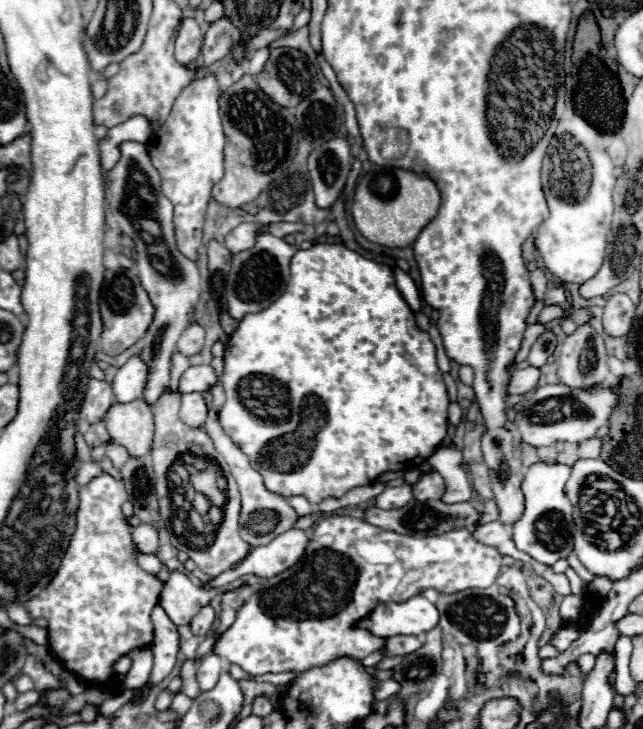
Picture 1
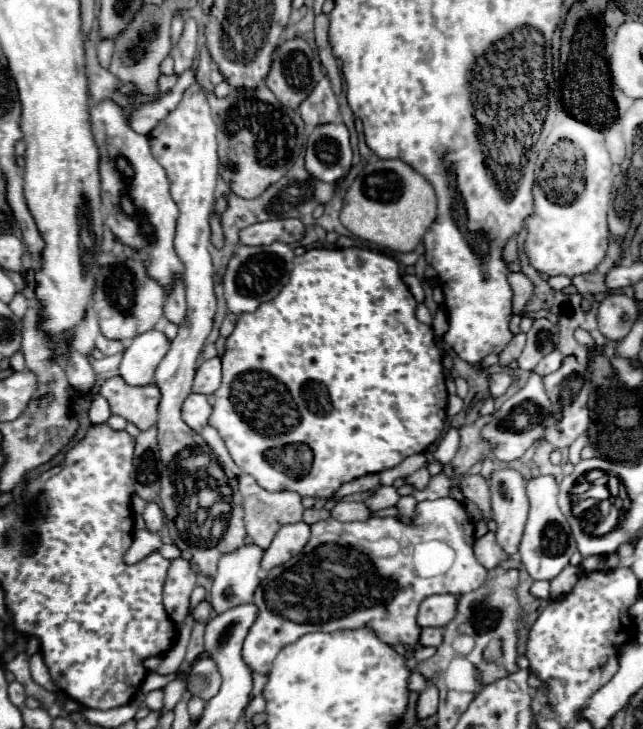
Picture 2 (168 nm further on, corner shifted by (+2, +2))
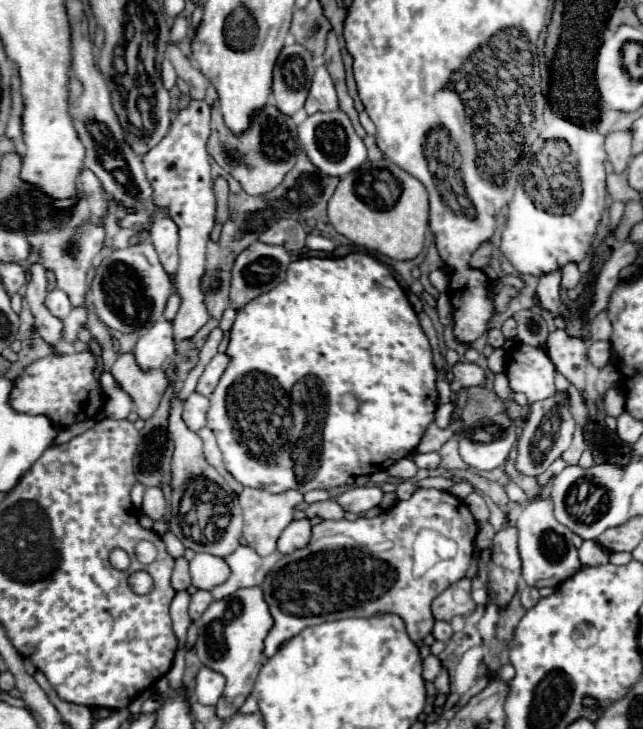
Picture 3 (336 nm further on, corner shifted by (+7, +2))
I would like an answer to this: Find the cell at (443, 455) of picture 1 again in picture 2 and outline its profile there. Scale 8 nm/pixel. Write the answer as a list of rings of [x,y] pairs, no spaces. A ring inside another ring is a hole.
[[[446,466],[442,474],[430,478],[428,486],[422,488],[422,490],[414,490],[412,496],[422,502],[422,500],[436,500],[436,498],[444,498],[444,496],[450,496],[450,488],[456,486],[454,478],[452,478],[452,468]]]

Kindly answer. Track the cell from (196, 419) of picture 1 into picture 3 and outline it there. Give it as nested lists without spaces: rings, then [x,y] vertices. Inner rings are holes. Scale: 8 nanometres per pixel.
[[[193,392],[187,400],[185,400],[185,406],[183,406],[183,418],[185,418],[185,424],[189,426],[189,430],[197,432],[205,426],[205,414],[207,414],[207,408],[209,408],[209,398]]]

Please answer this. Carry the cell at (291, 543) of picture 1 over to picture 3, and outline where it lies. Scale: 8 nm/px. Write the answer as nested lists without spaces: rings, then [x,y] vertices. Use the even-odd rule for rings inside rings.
[[[307,518],[291,522],[277,540],[277,550],[281,554],[293,554],[299,548],[305,548],[311,538],[311,524]]]

